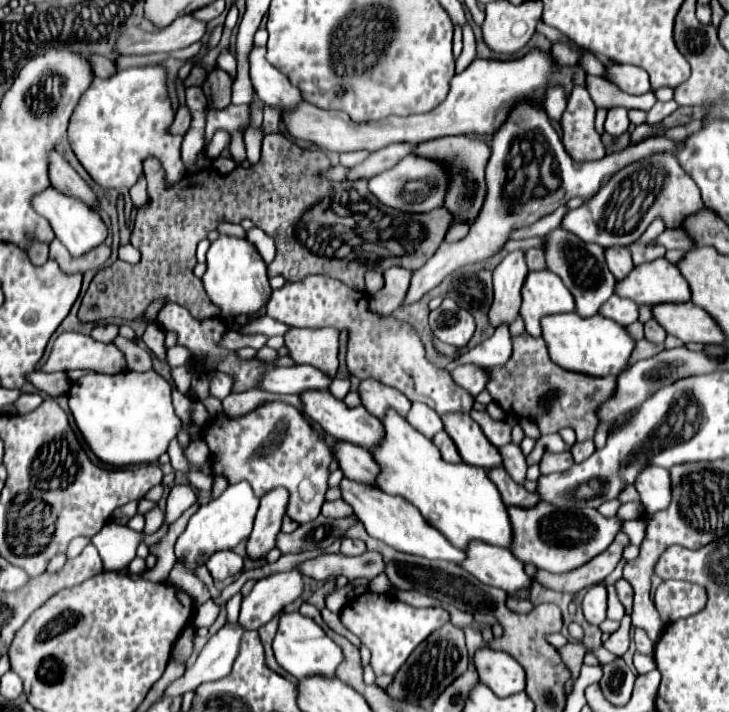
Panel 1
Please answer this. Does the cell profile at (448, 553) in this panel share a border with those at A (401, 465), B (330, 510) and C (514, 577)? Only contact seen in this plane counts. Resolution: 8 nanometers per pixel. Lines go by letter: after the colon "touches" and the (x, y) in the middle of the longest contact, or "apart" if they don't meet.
A: touches (423, 518)
B: touches (348, 504)
C: touches (464, 559)

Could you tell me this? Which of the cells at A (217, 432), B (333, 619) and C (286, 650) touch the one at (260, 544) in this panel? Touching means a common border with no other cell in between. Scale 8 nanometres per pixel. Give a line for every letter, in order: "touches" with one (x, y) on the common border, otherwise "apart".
A: touches (287, 491)
B: apart
C: apart

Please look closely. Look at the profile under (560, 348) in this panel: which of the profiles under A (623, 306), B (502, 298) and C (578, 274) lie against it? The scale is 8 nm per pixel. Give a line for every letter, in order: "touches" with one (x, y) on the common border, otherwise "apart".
A: touches (612, 319)
B: apart
C: touches (583, 316)

